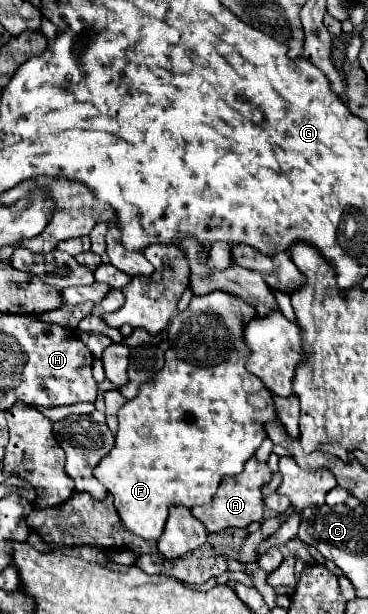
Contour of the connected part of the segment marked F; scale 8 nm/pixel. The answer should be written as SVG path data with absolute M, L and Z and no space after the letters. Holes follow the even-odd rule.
M213 291L207 293L203 297L193 297L189 307L185 311L179 311L173 321L169 323L167 329L167 339L169 339L169 349L167 349L167 365L163 367L163 371L159 371L149 383L143 383L139 389L139 395L131 401L127 401L121 409L119 409L119 429L115 433L115 445L109 451L109 455L105 455L99 465L93 469L93 475L107 487L107 491L115 497L115 509L119 513L119 519L123 523L123 527L135 535L139 535L145 541L157 541L163 535L165 529L165 521L167 521L167 509L171 505L183 505L183 507L195 507L195 505L207 505L211 501L211 497L217 491L217 485L223 477L227 475L237 475L243 471L245 461L255 453L255 449L261 445L261 441L267 437L263 423L265 421L273 421L275 419L275 407L271 401L271 391L263 389L263 383L253 375L247 373L245 369L245 361L247 361L247 345L243 345L243 317L251 317L251 313L255 313L255 309L251 305L247 305L245 301L233 297L231 293L225 291ZM193 363L219 363L219 365L211 365L211 367L201 367L201 365L193 365Z

